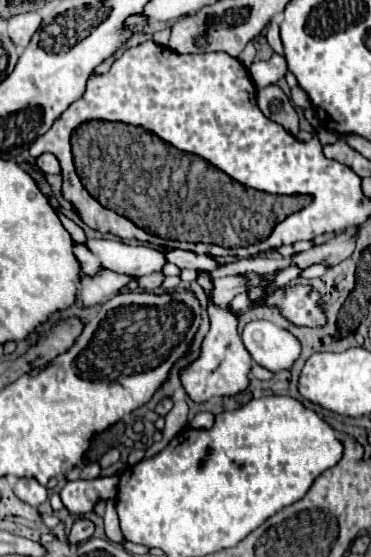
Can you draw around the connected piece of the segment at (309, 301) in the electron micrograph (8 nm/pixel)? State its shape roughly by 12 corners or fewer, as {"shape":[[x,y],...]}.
{"shape":[[263,275],[247,279],[251,307],[273,307],[299,327],[327,321],[321,293],[311,285],[267,293]]}

